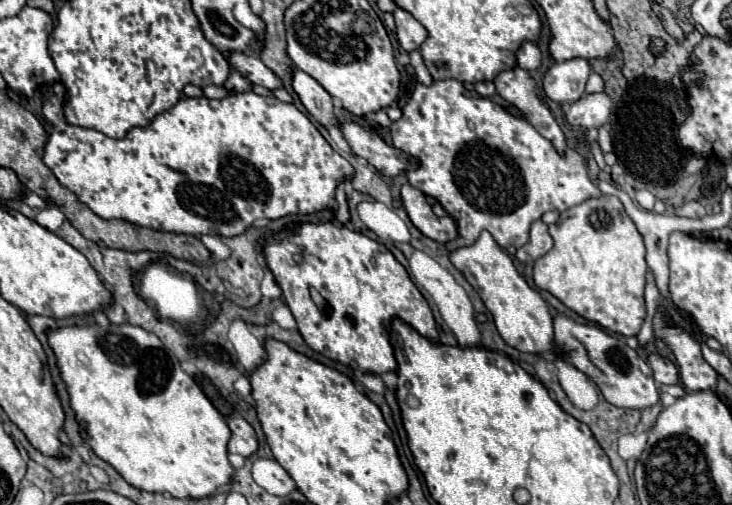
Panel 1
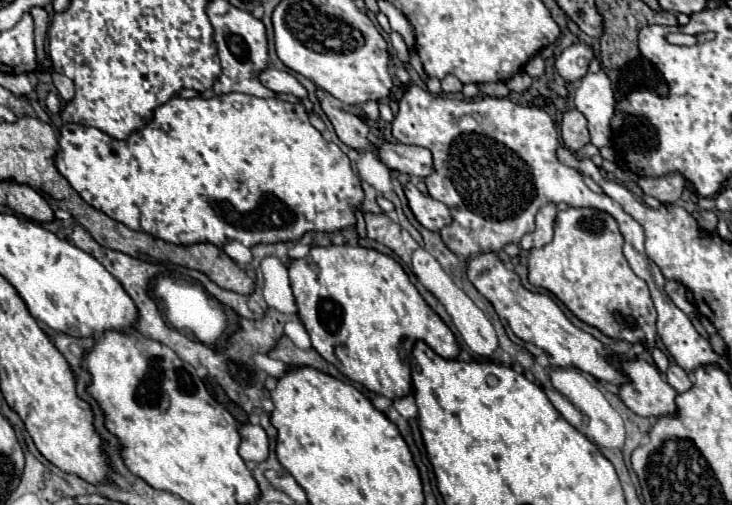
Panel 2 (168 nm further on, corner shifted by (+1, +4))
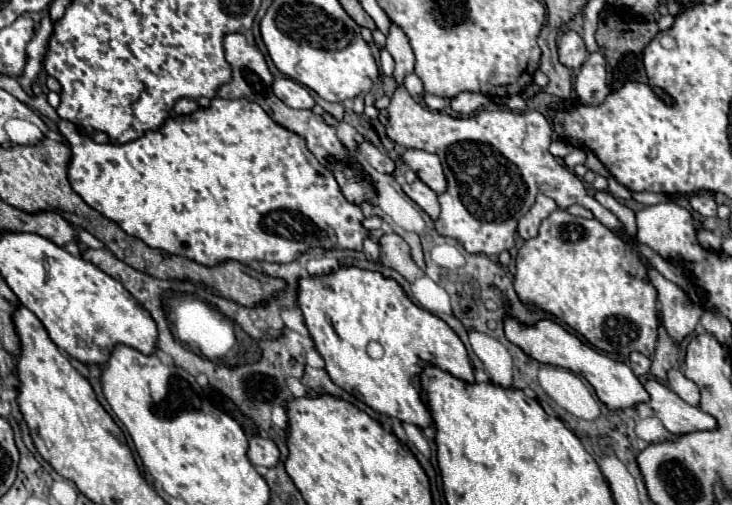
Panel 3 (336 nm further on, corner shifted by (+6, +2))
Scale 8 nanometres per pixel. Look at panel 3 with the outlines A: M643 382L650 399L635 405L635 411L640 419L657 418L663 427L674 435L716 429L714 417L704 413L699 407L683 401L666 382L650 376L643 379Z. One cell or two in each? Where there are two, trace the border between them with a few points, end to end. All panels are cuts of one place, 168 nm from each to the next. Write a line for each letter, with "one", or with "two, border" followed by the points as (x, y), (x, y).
A: one

